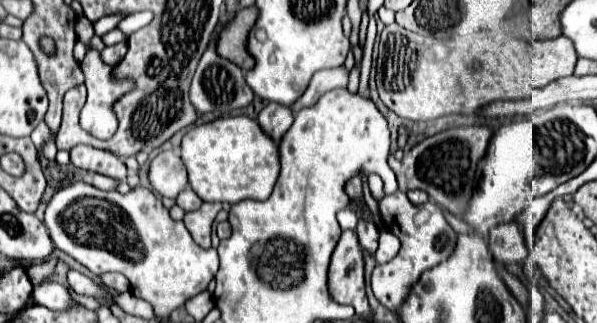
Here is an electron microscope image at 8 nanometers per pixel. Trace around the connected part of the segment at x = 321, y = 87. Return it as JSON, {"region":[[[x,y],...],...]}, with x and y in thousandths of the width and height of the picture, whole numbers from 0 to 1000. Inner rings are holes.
{"region":[[[578,201],[564,207],[564,214],[541,214],[531,220],[514,269],[514,282],[501,300],[501,313],[487,331],[491,350],[497,350],[508,331],[521,331],[541,288],[564,276],[564,269],[581,269],[585,257],[585,226],[578,226]]]}

